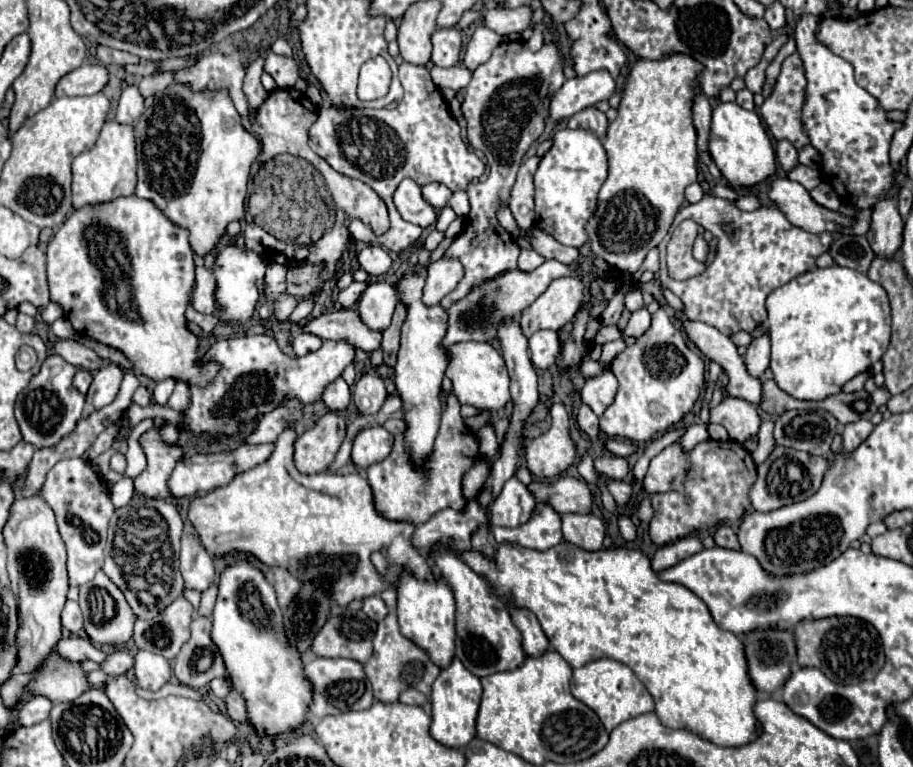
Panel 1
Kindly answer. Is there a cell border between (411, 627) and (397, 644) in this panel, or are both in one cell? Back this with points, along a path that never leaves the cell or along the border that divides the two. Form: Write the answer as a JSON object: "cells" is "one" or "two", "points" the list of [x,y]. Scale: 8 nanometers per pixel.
{"cells":"two","points":[[395,611],[401,633],[406,638],[409,638],[409,641],[415,643],[417,647],[423,649],[429,656],[429,659],[441,669]]}

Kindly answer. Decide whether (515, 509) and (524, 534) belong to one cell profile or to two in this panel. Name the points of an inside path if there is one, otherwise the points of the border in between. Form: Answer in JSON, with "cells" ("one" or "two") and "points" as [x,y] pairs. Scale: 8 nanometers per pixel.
{"cells":"two","points":[[491,527],[501,526],[515,528],[519,525],[522,525],[523,523],[526,523],[533,514],[536,501]]}

